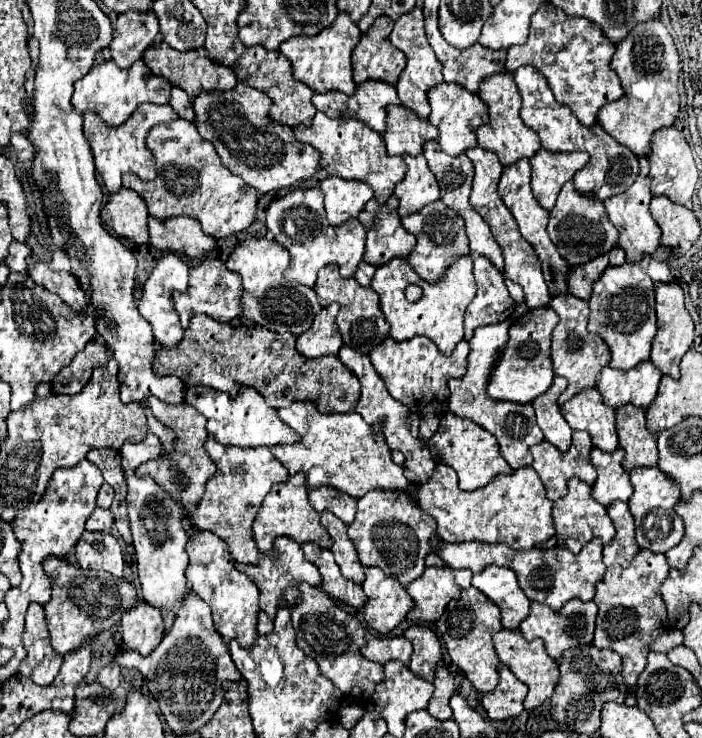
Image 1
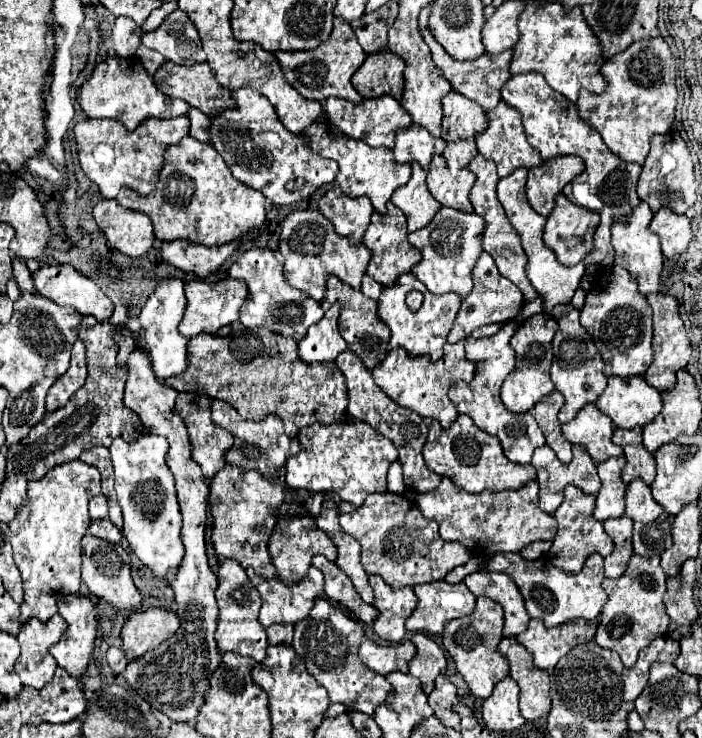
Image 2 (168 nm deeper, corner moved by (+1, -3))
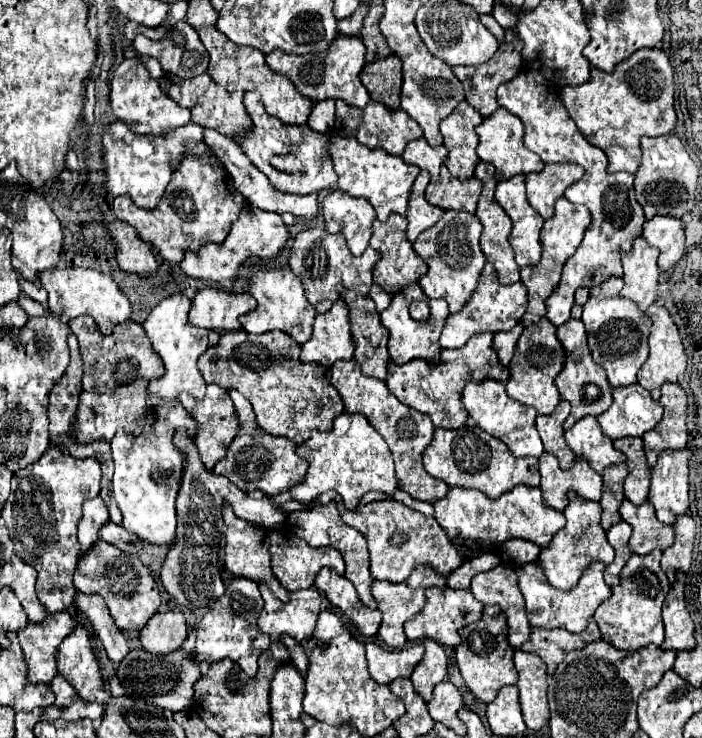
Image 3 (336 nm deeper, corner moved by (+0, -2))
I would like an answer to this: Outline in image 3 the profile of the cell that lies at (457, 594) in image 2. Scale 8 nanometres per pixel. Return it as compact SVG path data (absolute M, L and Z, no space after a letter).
M428 587L426 589L426 605L420 613L416 613L406 625L406 637L410 641L434 639L444 645L458 645L460 635L458 629L470 625L482 617L482 605L472 597L470 589L452 589L452 587Z

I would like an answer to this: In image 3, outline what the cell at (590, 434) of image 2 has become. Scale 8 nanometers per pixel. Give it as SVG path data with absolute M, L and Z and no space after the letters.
M582 417L572 429L564 433L564 437L574 455L584 457L596 473L602 473L608 465L626 461L624 453L614 449L612 439L602 433L596 417Z

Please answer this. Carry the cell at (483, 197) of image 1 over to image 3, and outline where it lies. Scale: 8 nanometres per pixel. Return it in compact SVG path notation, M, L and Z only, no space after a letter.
M480 161L476 165L476 171L474 175L484 183L484 189L480 193L480 199L478 199L478 209L476 209L476 217L482 221L484 225L484 231L482 231L482 237L480 237L480 247L486 255L486 259L496 267L496 273L498 273L498 281L502 285L512 285L516 281L520 281L520 267L516 265L516 259L514 259L514 251L512 251L512 245L510 245L510 231L512 231L512 221L510 217L506 215L506 211L496 203L494 199L494 185L496 185L496 177L492 175L492 167L484 161Z

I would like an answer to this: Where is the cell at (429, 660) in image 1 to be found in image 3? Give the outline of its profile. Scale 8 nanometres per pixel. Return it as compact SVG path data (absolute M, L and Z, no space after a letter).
M424 641L426 653L422 657L422 661L416 665L416 669L412 671L412 683L416 693L422 695L422 699L428 703L432 699L432 689L436 683L446 679L446 667L448 667L448 659L444 649L436 643L436 641Z

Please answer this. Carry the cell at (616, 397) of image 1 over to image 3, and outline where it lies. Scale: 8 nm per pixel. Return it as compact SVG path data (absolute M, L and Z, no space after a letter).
M640 385L614 387L612 405L598 417L602 431L610 439L620 437L642 437L646 431L654 429L662 419L662 405L650 397L650 393Z

